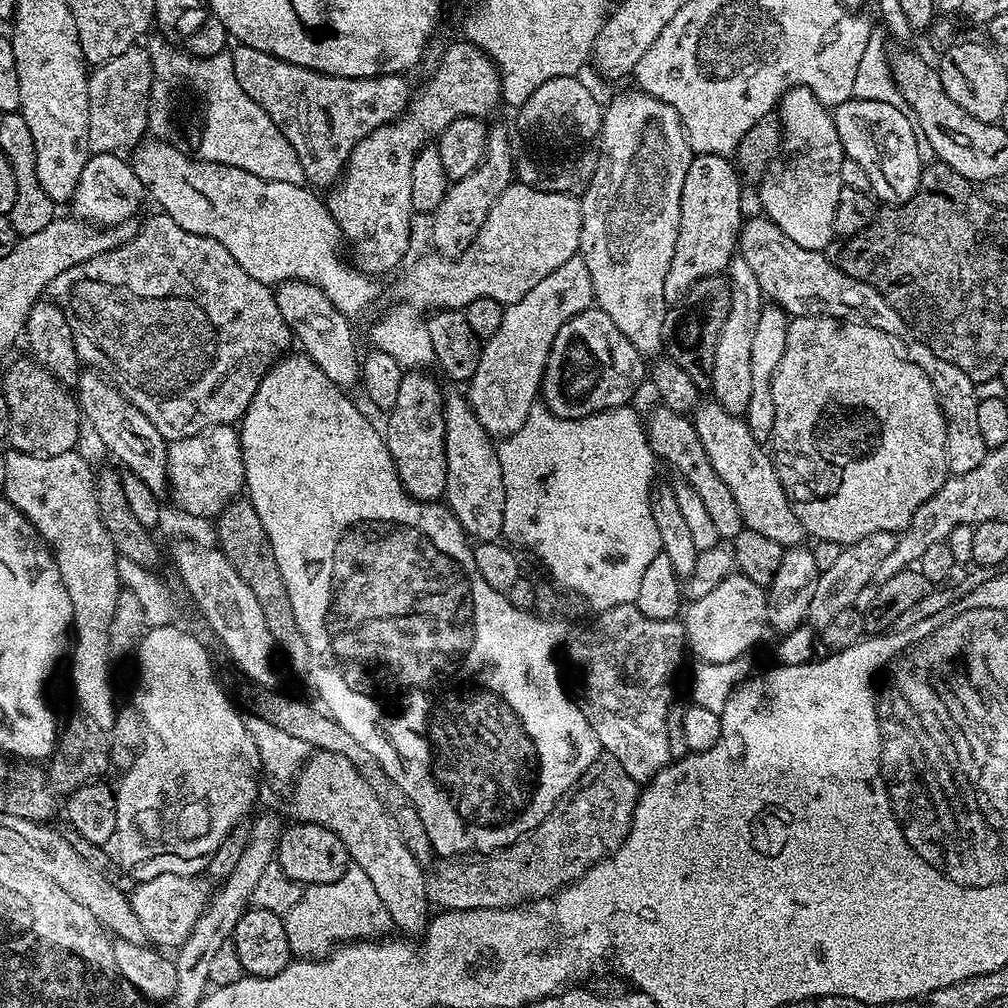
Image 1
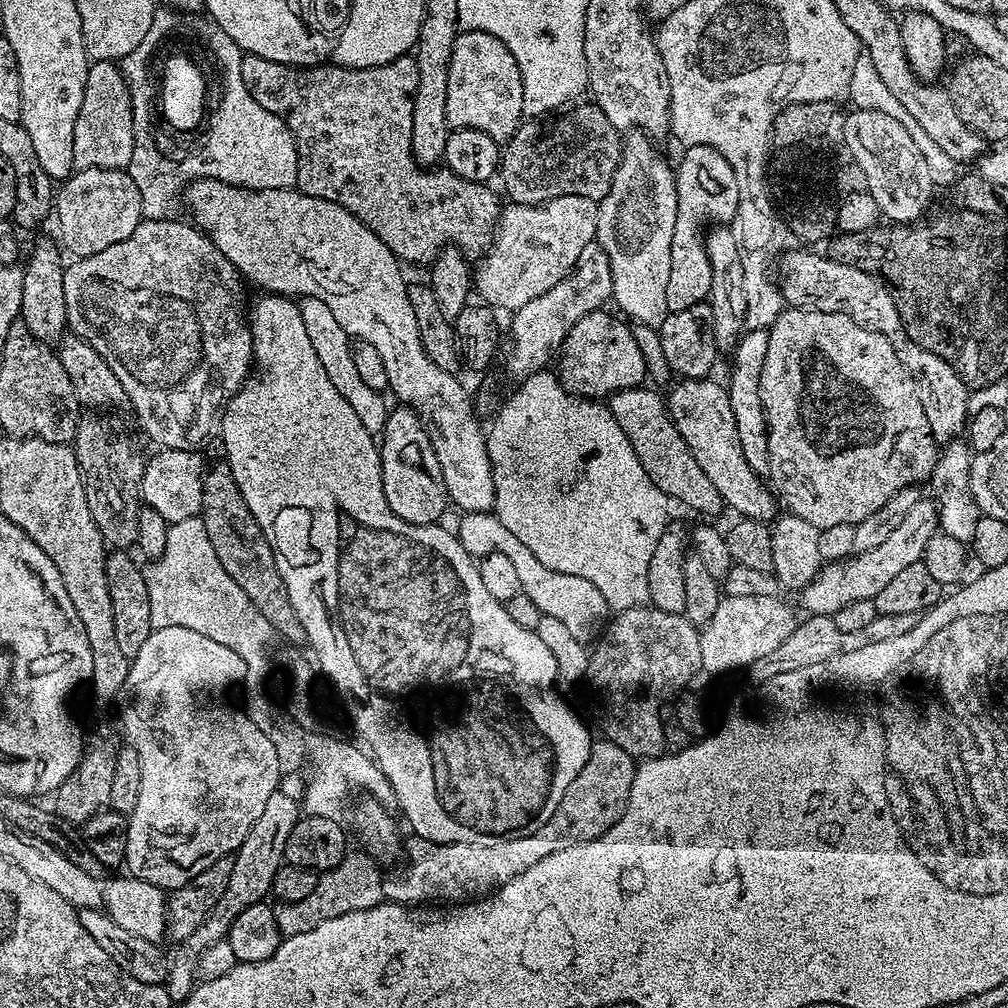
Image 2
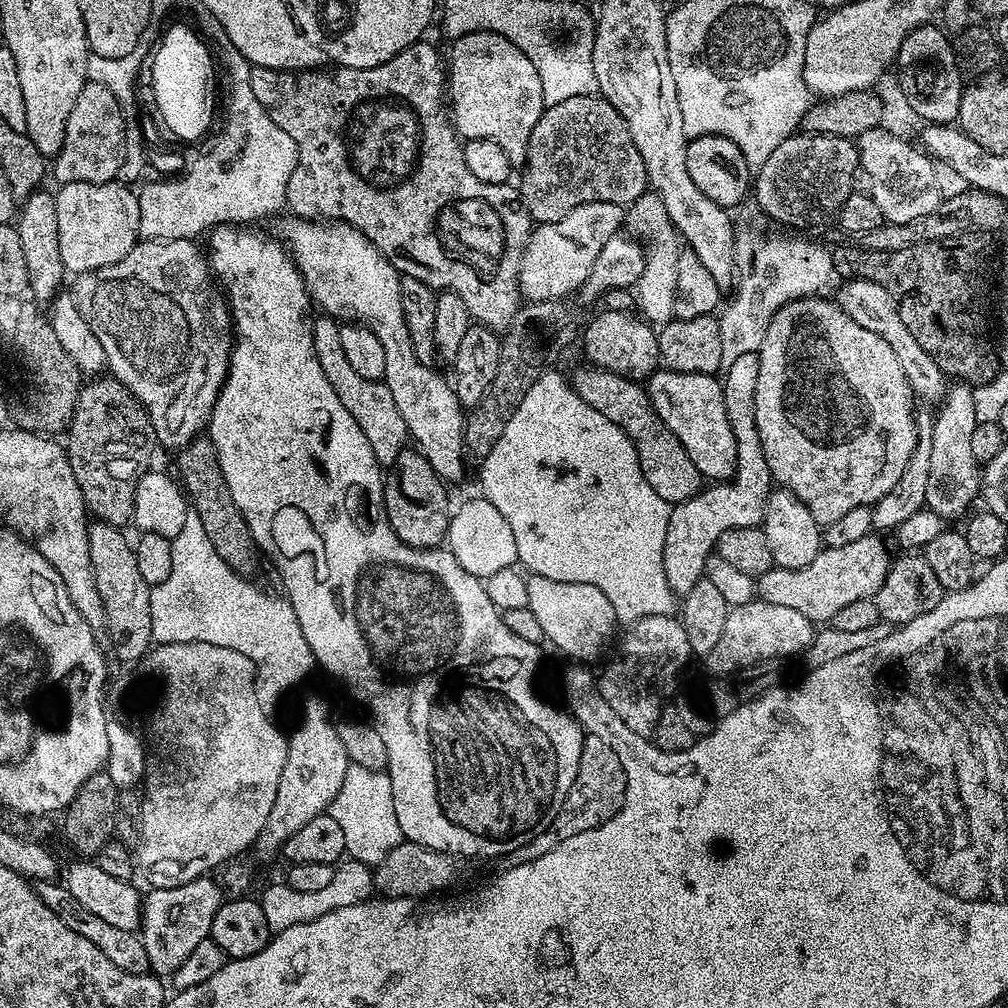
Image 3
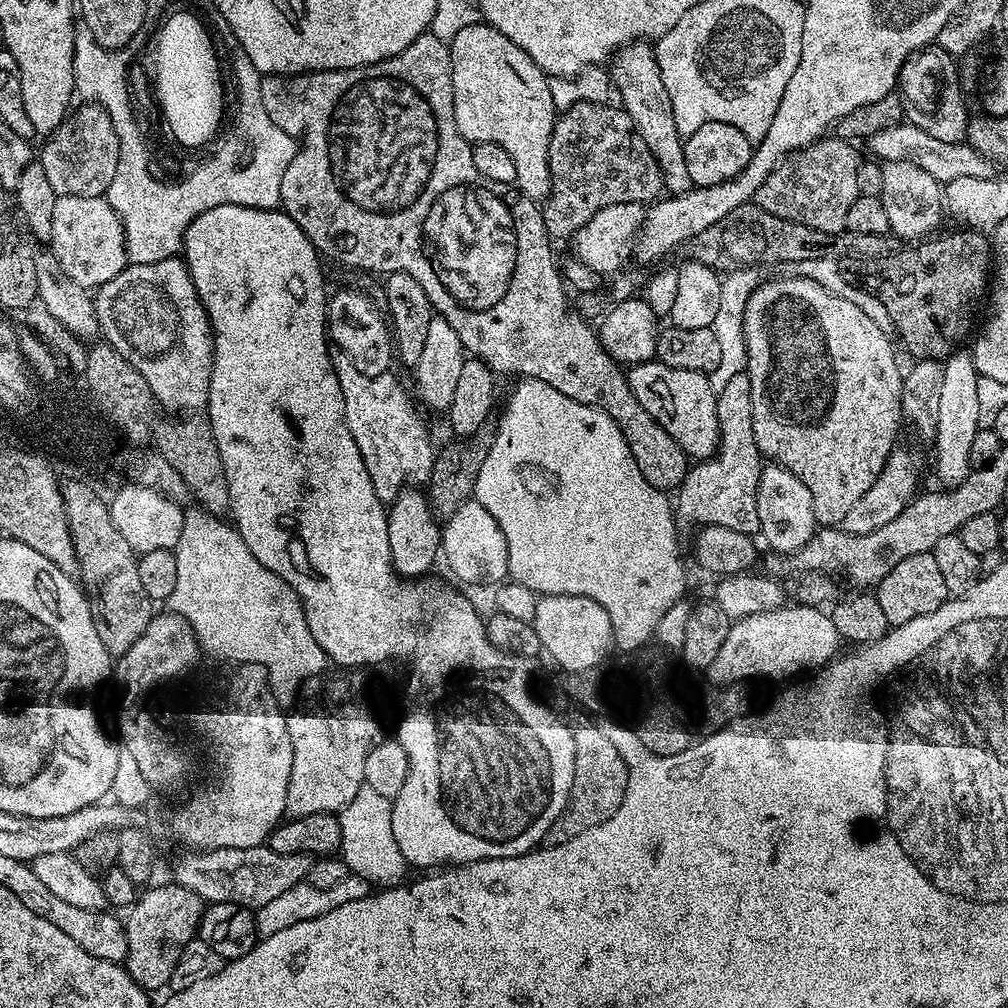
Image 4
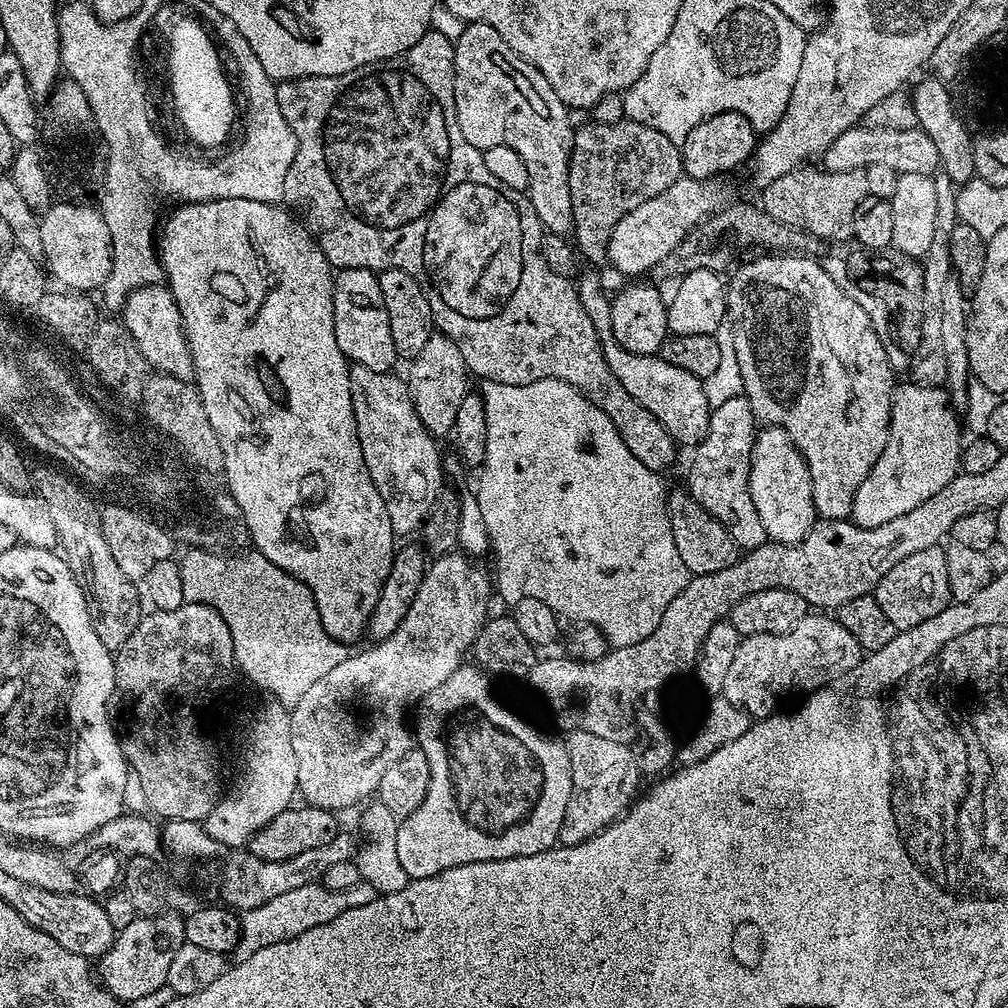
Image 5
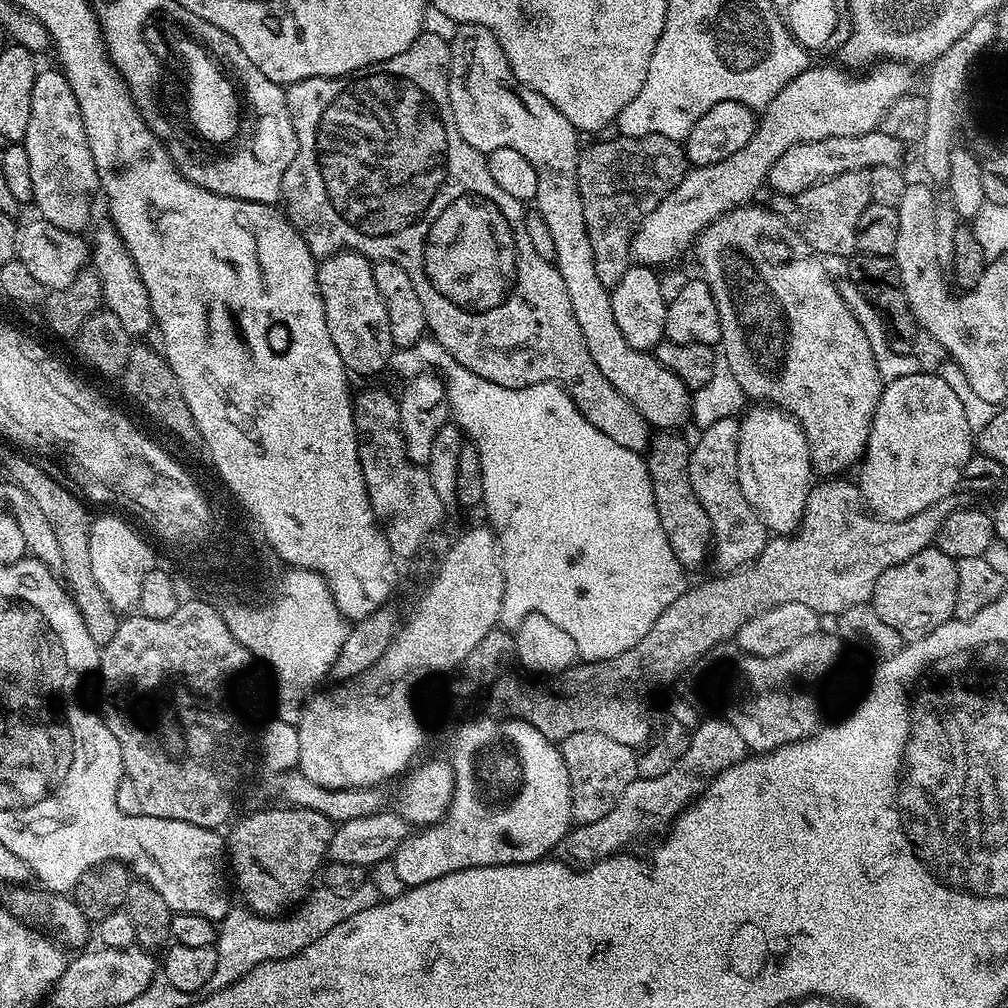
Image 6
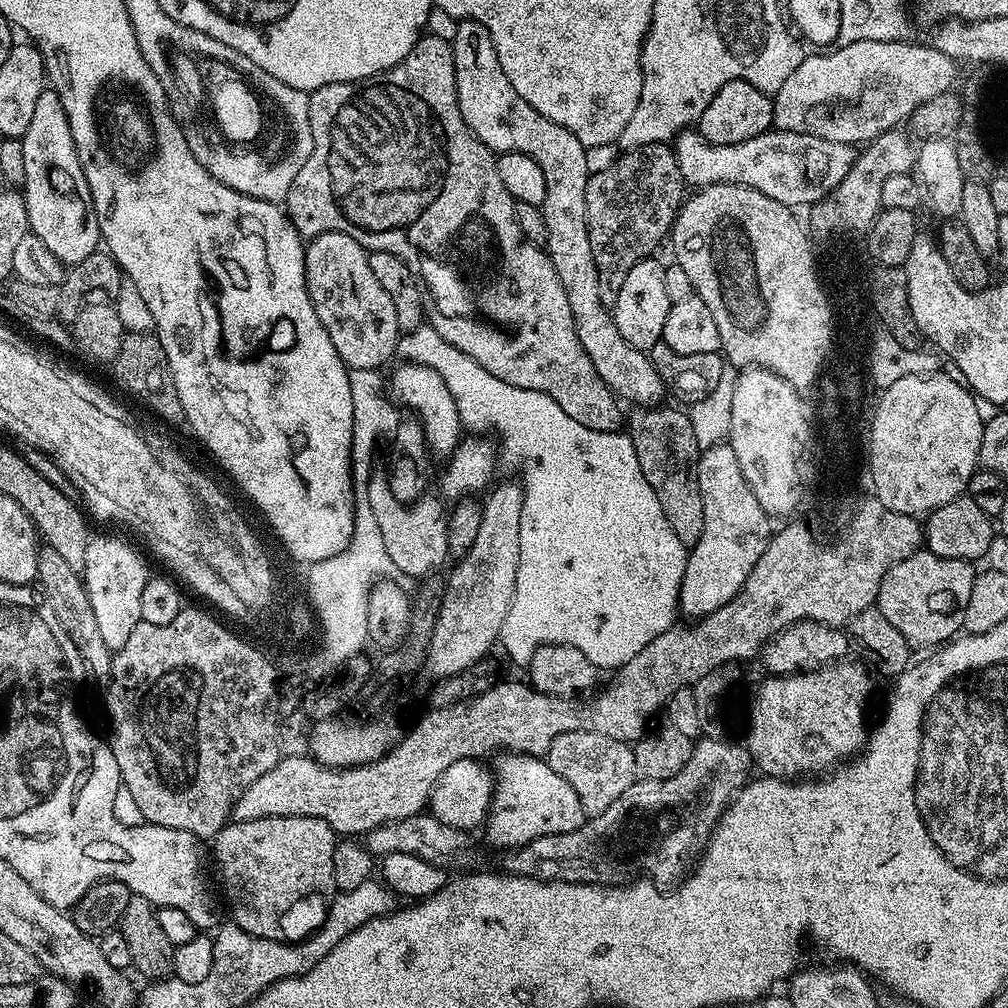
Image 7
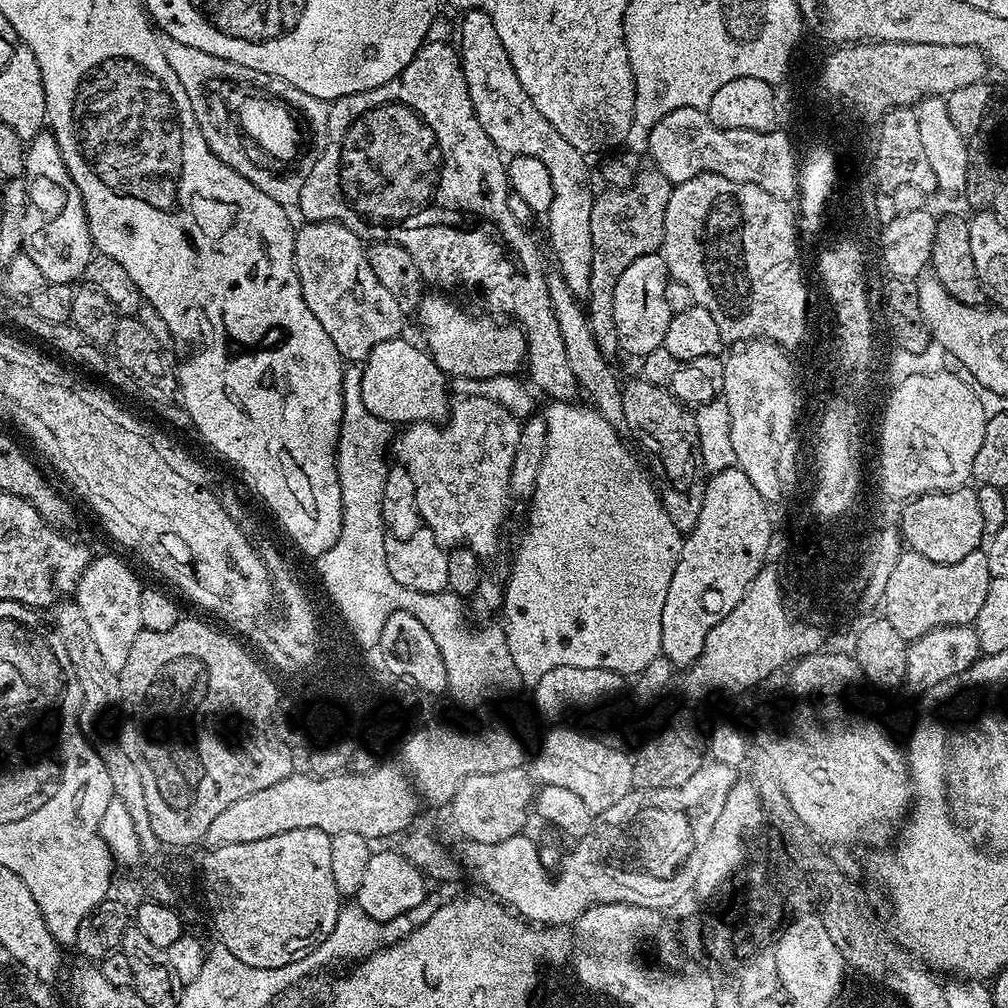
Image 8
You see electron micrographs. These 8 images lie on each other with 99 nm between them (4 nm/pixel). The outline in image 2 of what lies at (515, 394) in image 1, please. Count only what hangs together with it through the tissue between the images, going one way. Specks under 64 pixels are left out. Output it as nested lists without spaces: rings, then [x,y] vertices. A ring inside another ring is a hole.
[[[590,243],[578,258],[569,274],[558,286],[546,290],[534,298],[534,302],[526,302],[526,306],[515,309],[512,316],[512,341],[508,344],[508,372],[517,376],[517,381],[524,381],[528,376],[547,369],[548,359],[561,351],[566,334],[574,330],[574,325],[586,318],[586,314],[599,312],[604,303],[612,300],[612,271],[607,254],[598,243]]]

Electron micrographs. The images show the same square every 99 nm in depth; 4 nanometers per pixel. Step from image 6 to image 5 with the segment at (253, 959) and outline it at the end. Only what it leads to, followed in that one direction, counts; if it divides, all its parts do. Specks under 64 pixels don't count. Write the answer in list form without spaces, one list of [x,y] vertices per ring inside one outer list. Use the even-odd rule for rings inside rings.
[[[317,882],[298,886],[286,894],[278,894],[278,898],[270,898],[270,902],[262,902],[262,906],[247,909],[239,917],[240,941],[238,948],[241,953],[257,952],[262,946],[289,940],[291,936],[310,930],[314,926],[322,926],[348,908],[362,906],[370,902],[374,891],[365,882],[350,886],[350,890],[326,890],[323,884]]]

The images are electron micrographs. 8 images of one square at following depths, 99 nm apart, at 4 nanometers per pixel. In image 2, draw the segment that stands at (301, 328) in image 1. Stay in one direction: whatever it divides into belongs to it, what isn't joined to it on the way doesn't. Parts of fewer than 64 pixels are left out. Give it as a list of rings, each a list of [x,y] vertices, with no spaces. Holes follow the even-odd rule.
[[[306,296],[299,301],[299,305],[302,323],[306,326],[306,334],[309,335],[310,342],[313,343],[318,362],[322,363],[327,378],[338,390],[338,394],[341,394],[342,398],[350,403],[354,409],[354,414],[358,414],[358,418],[361,419],[368,432],[381,433],[385,422],[388,420],[390,408],[389,405],[386,406],[383,393],[372,390],[359,377],[358,369],[354,363],[351,337],[346,334],[346,330],[342,330],[339,322],[334,322],[334,314],[330,314],[330,306],[326,306],[326,302],[318,302],[318,298]]]

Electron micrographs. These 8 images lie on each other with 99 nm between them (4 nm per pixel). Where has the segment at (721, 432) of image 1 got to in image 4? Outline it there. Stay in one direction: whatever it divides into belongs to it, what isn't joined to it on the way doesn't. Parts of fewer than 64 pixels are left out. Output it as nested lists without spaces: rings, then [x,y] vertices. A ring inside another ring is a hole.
[[[653,358],[644,364],[634,364],[627,369],[630,390],[642,402],[642,406],[656,419],[658,426],[670,434],[682,446],[693,461],[708,460],[720,445],[718,430],[718,406],[716,392],[710,386],[707,375],[694,370],[674,370]]]

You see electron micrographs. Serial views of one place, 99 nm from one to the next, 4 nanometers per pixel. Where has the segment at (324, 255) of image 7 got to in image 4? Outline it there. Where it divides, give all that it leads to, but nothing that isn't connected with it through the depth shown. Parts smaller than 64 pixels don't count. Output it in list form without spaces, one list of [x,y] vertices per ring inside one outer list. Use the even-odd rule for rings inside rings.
[[[344,288],[341,292],[332,292],[328,302],[328,327],[326,329],[331,343],[345,352],[350,361],[354,362],[355,369],[362,374],[376,376],[387,373],[394,364],[394,336],[386,323],[385,317],[372,305],[372,300],[364,292],[355,292],[352,288]]]

